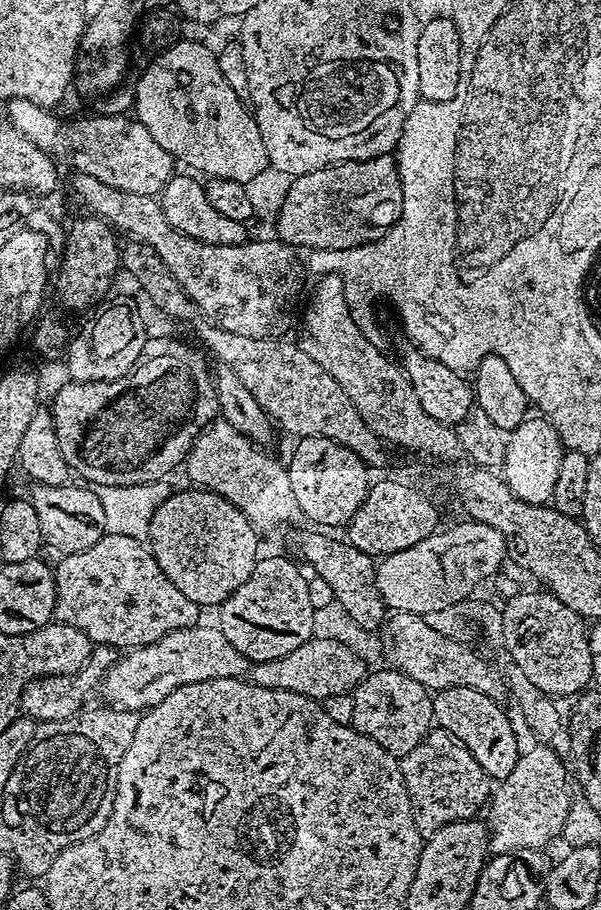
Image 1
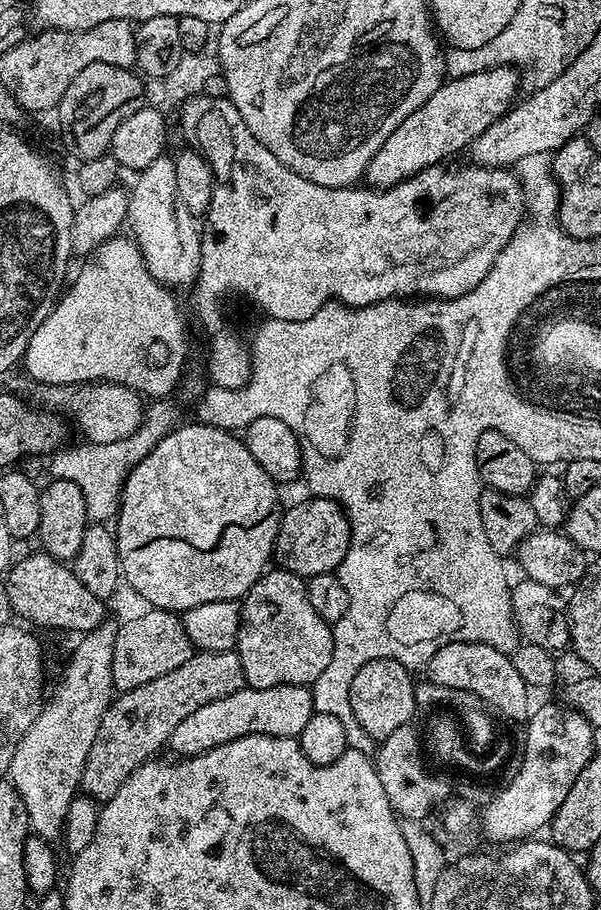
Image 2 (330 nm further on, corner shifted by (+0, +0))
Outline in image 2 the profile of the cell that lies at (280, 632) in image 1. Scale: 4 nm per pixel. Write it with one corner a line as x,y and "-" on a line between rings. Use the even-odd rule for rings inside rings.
276,566
265,571
258,582
250,586
240,604
240,629
234,650
240,656
244,683
249,688
269,688
283,684
311,686
320,677
322,670
326,670
332,661
334,638
332,628
322,618
318,618
318,614
314,614
314,606
310,606
305,577
295,576
285,568

